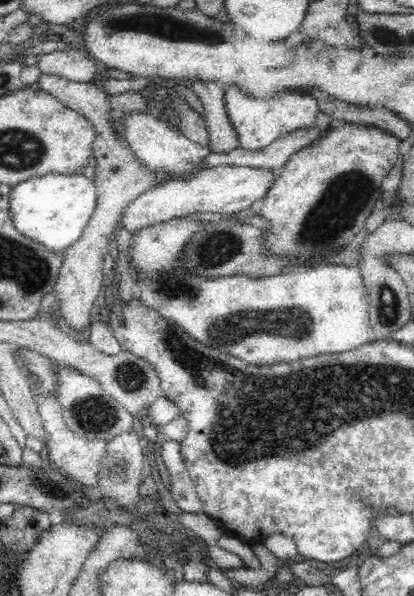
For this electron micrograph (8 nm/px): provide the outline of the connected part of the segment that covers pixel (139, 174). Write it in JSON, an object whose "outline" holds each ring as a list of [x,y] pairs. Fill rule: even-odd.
{"outline":[[[42,74],[38,85],[49,94],[56,96],[65,106],[86,116],[96,132],[92,144],[92,154],[97,158],[94,180],[97,191],[96,207],[81,238],[64,252],[64,262],[61,264],[58,280],[54,287],[57,295],[54,309],[56,315],[69,334],[86,341],[89,328],[92,325],[95,305],[102,301],[104,295],[102,283],[105,276],[102,274],[102,265],[104,254],[108,252],[107,240],[122,224],[123,210],[127,208],[127,204],[135,196],[157,186],[160,182],[160,176],[141,164],[131,147],[127,145],[125,137],[121,133],[123,129],[119,125],[119,118],[125,112],[147,112],[151,102],[136,91],[105,96],[104,91],[97,88],[97,85],[73,82],[57,75]]]}

